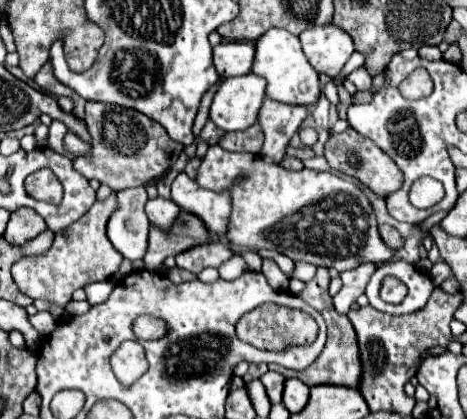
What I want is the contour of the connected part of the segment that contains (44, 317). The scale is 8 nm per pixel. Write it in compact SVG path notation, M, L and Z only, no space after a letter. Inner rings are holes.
M38 311L34 317L30 317L30 323L46 337L46 335L52 335L54 331L56 331L56 327L58 327L58 323L56 323L56 319L50 315L50 313L46 313L46 311Z

